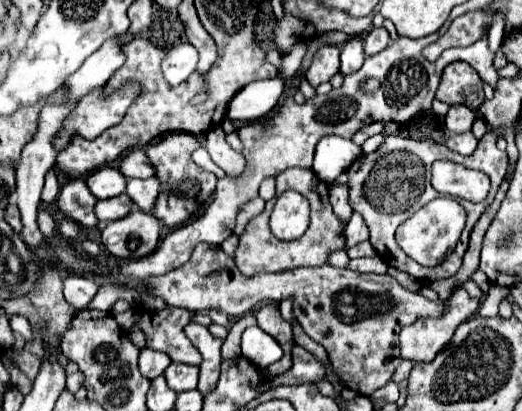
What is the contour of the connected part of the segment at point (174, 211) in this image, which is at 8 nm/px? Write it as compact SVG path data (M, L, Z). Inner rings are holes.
M169 133L167 137L155 141L155 143L149 143L145 147L145 153L147 157L151 159L151 163L155 165L157 169L157 179L161 181L161 191L159 191L159 197L157 197L157 203L155 203L155 209L153 209L153 215L163 219L167 227L179 227L183 225L187 219L191 219L193 215L199 213L199 209L205 205L205 201L209 199L209 195L213 193L215 189L215 183L217 183L217 177L213 173L207 173L203 171L201 167L197 167L193 161L191 161L191 153L199 147L201 143L197 141L195 135L189 135L189 133ZM185 183L193 183L197 187L197 195L195 197L189 197L185 191L183 191L183 185Z

